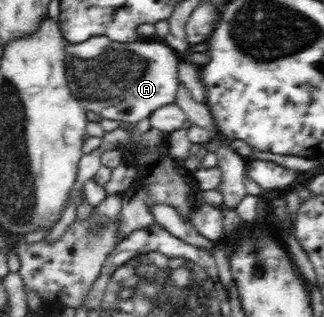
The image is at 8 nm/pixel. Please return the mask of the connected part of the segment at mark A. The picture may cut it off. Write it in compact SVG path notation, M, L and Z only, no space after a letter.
M96 36L79 44L67 42L65 47L70 93L85 112L92 111L105 119L137 124L139 121L147 120L157 109L175 102L181 83L177 77L181 56L162 40L118 43L106 36Z

